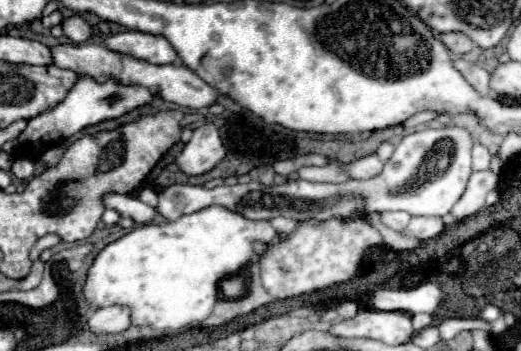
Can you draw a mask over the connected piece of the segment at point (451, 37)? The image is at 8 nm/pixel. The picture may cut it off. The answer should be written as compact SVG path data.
M451 31L451 33L441 33L439 39L449 47L449 51L453 51L455 55L465 55L469 53L475 43L471 43L471 39L467 39L467 35L459 33L459 31Z

